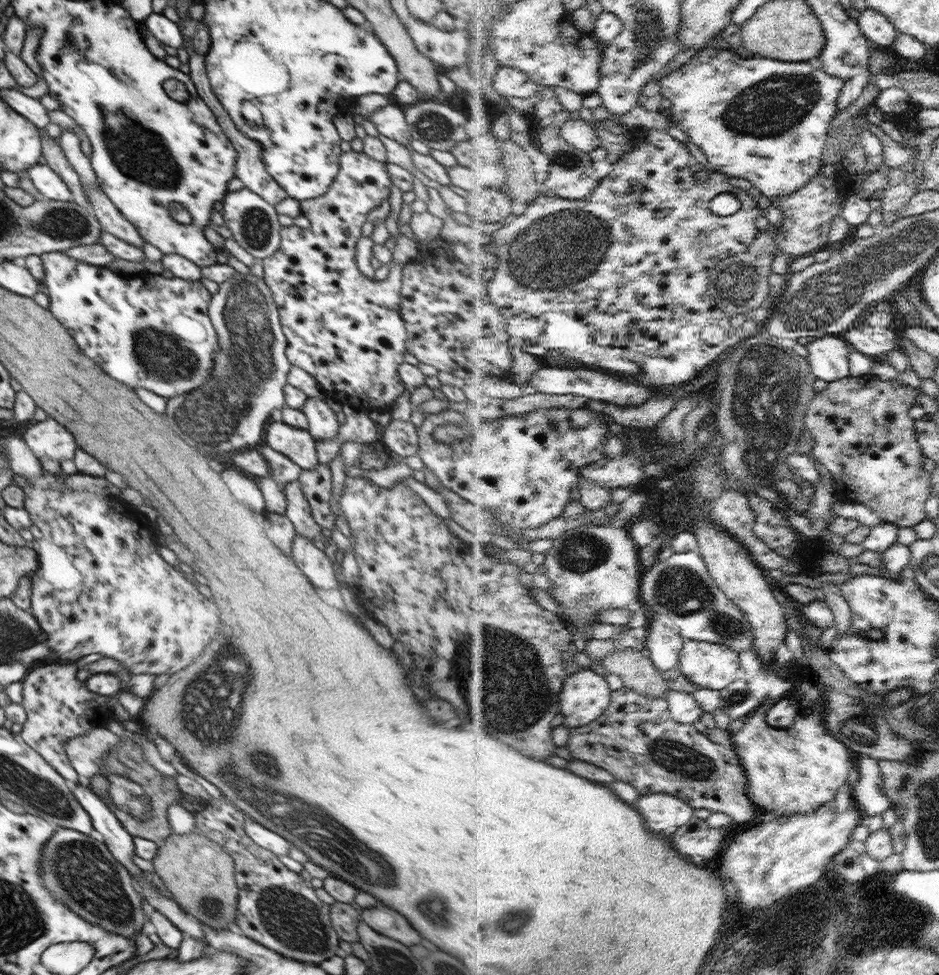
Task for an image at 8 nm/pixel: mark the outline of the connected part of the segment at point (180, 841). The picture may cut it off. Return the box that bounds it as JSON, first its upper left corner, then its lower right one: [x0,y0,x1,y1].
[151,831,239,929]

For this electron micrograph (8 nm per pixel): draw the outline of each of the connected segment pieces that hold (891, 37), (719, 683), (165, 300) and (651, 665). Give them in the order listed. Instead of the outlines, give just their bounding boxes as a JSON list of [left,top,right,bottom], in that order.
[[858,7,900,47],[681,641,742,691],[41,251,219,400],[602,649,668,698]]

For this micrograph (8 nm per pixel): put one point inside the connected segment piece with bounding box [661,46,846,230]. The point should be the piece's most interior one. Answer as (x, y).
(768, 121)

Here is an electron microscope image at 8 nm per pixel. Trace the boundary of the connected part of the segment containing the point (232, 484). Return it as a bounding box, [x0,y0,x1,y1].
[220,468,265,515]

